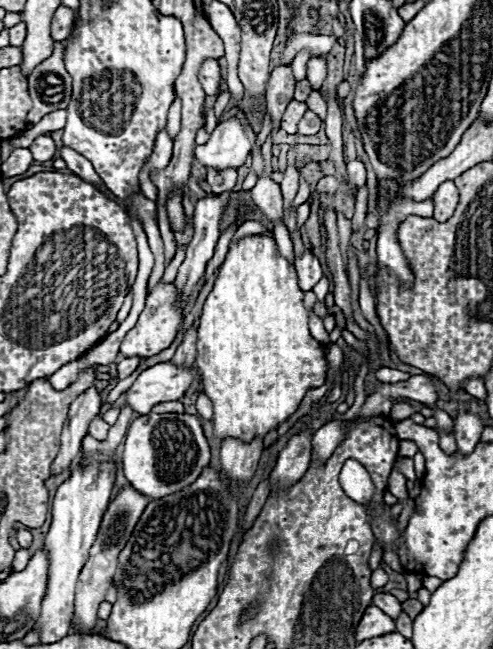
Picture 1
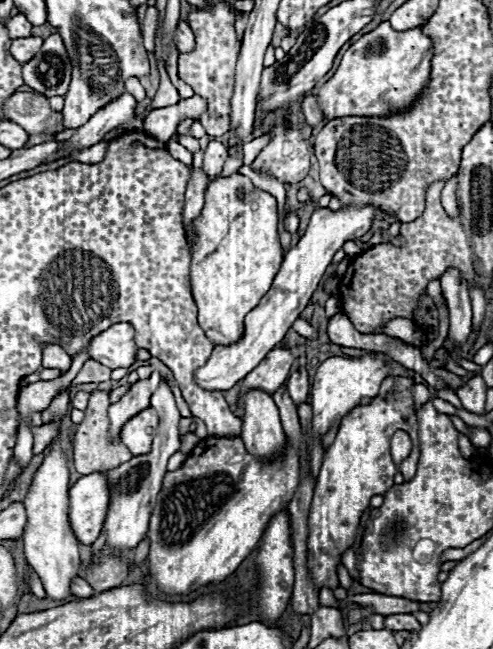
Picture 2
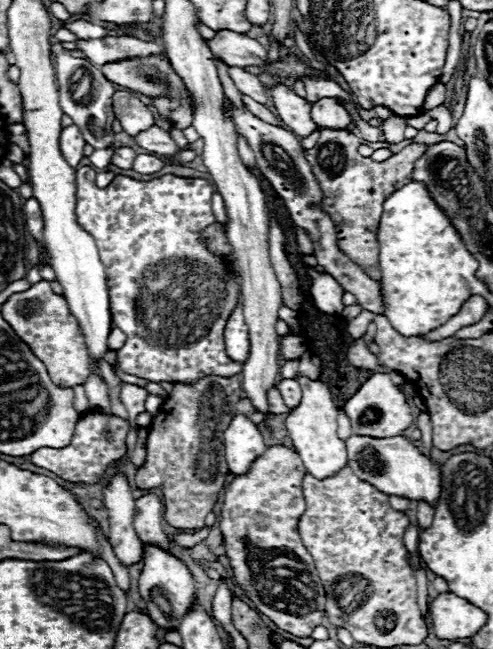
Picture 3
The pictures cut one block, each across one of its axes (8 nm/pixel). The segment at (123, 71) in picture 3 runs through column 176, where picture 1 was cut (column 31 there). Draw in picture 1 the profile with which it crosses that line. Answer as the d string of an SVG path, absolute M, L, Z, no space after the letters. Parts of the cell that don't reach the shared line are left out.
M54 44L54 54L44 60L36 70L28 76L32 110L28 112L28 126L36 126L46 114L64 110L70 104L72 96L72 76L64 68L64 44Z

